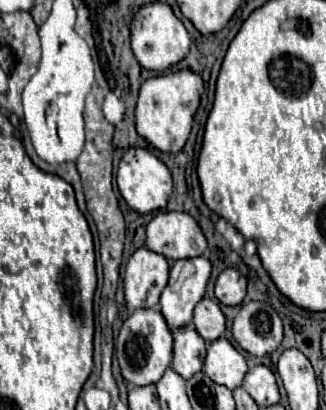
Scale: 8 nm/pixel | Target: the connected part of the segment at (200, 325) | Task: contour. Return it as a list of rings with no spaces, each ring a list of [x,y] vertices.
[[[203,297],[199,301],[199,305],[195,307],[195,315],[193,315],[193,325],[197,329],[197,333],[207,341],[217,341],[223,333],[225,333],[225,315],[219,309],[219,303]]]

